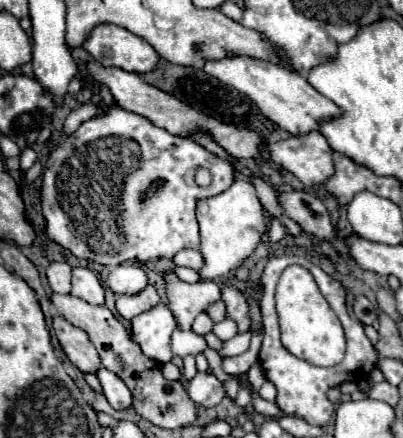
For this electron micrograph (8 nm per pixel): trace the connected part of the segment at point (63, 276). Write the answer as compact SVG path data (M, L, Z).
M50 263L50 267L46 269L46 277L48 277L52 291L56 291L60 295L70 293L70 289L72 289L72 283L70 283L72 267L68 263Z

